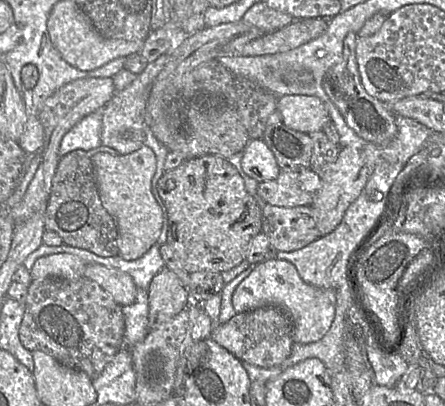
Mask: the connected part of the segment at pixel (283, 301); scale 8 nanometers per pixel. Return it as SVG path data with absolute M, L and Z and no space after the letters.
M267 259L255 265L253 271L237 286L232 296L236 313L265 306L284 310L294 325L294 343L309 344L322 339L329 331L336 311L336 292L307 284L289 261Z

